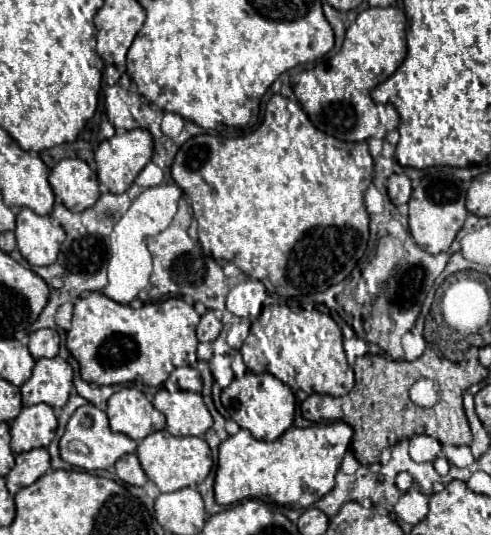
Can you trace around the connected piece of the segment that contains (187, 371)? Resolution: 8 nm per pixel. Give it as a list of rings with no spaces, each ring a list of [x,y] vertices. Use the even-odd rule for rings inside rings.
[[[178,367],[171,373],[170,379],[182,390],[197,393],[202,391],[202,377],[194,367]]]

